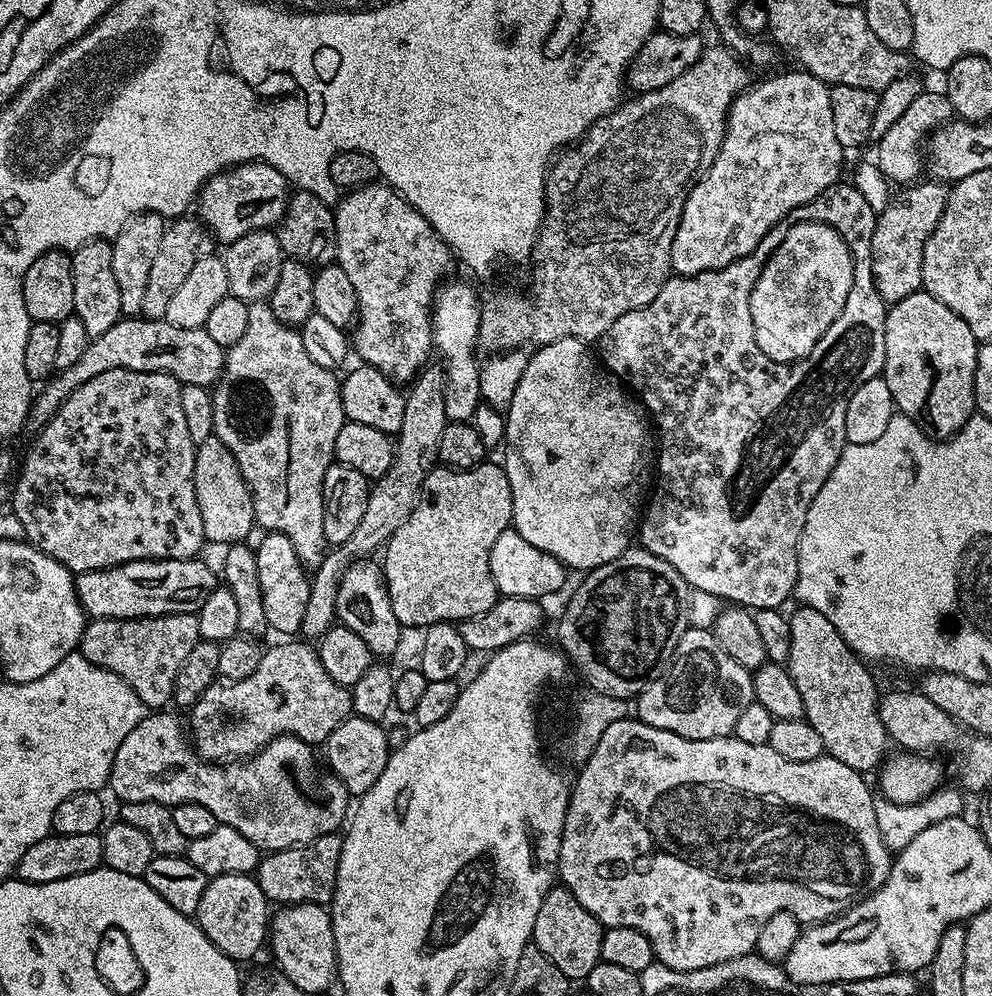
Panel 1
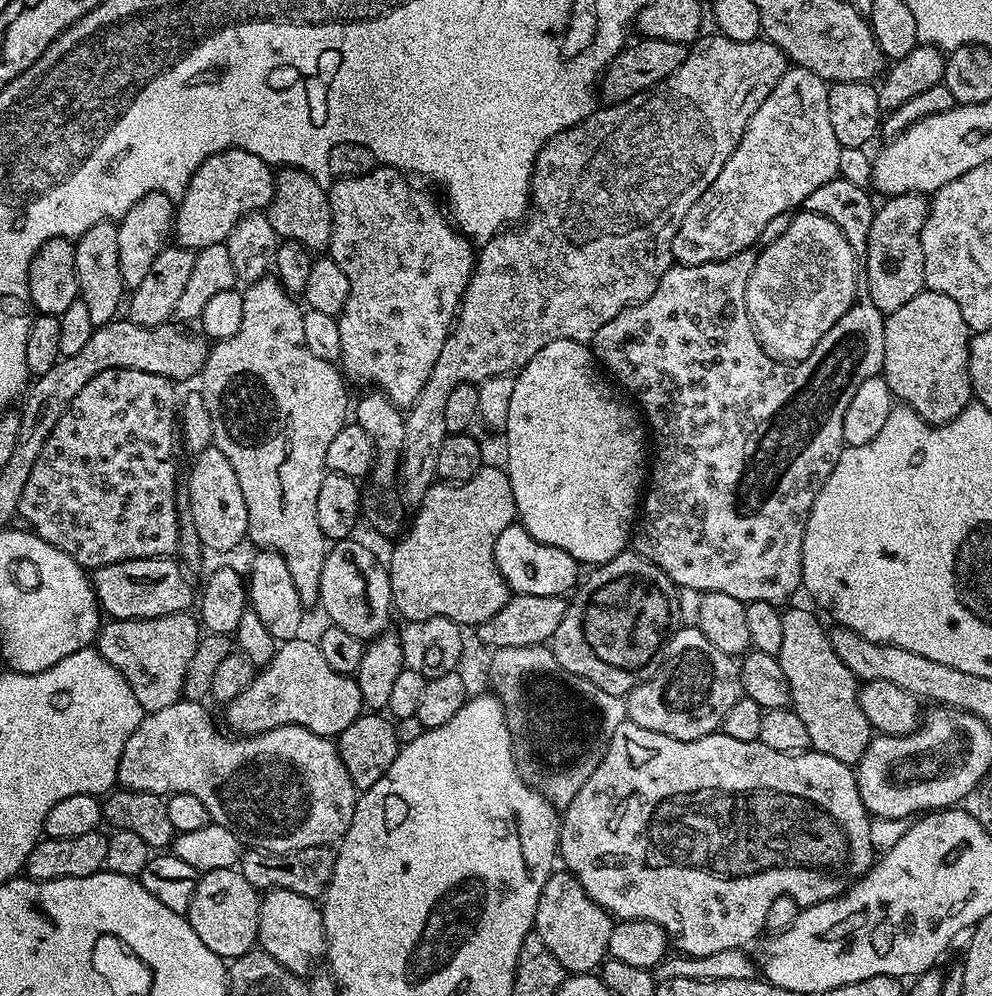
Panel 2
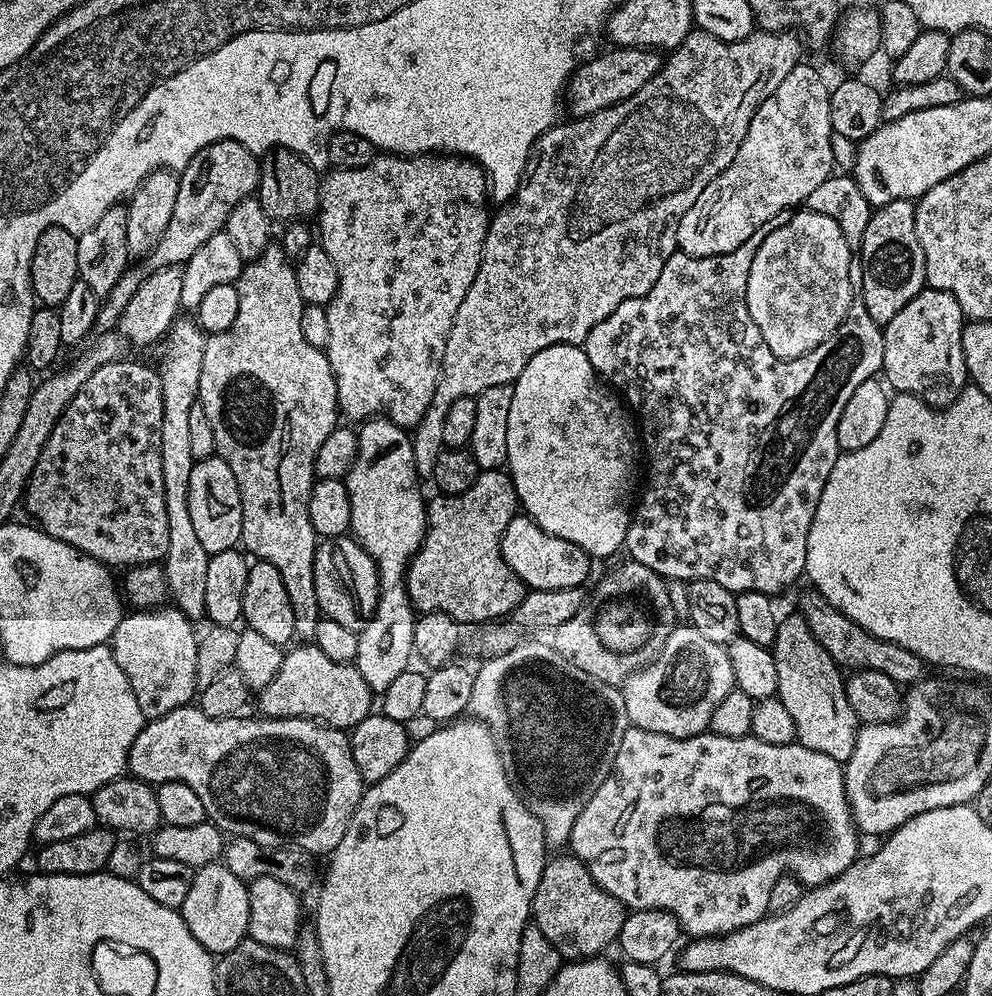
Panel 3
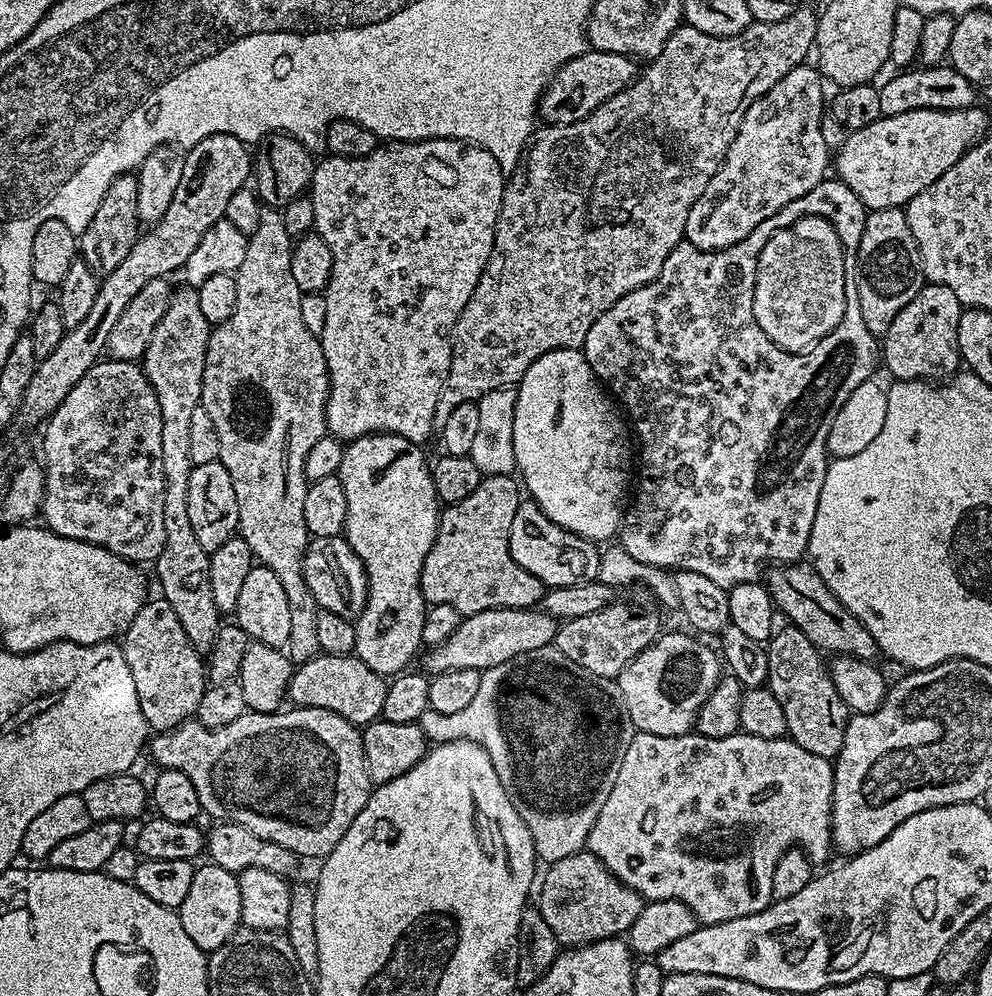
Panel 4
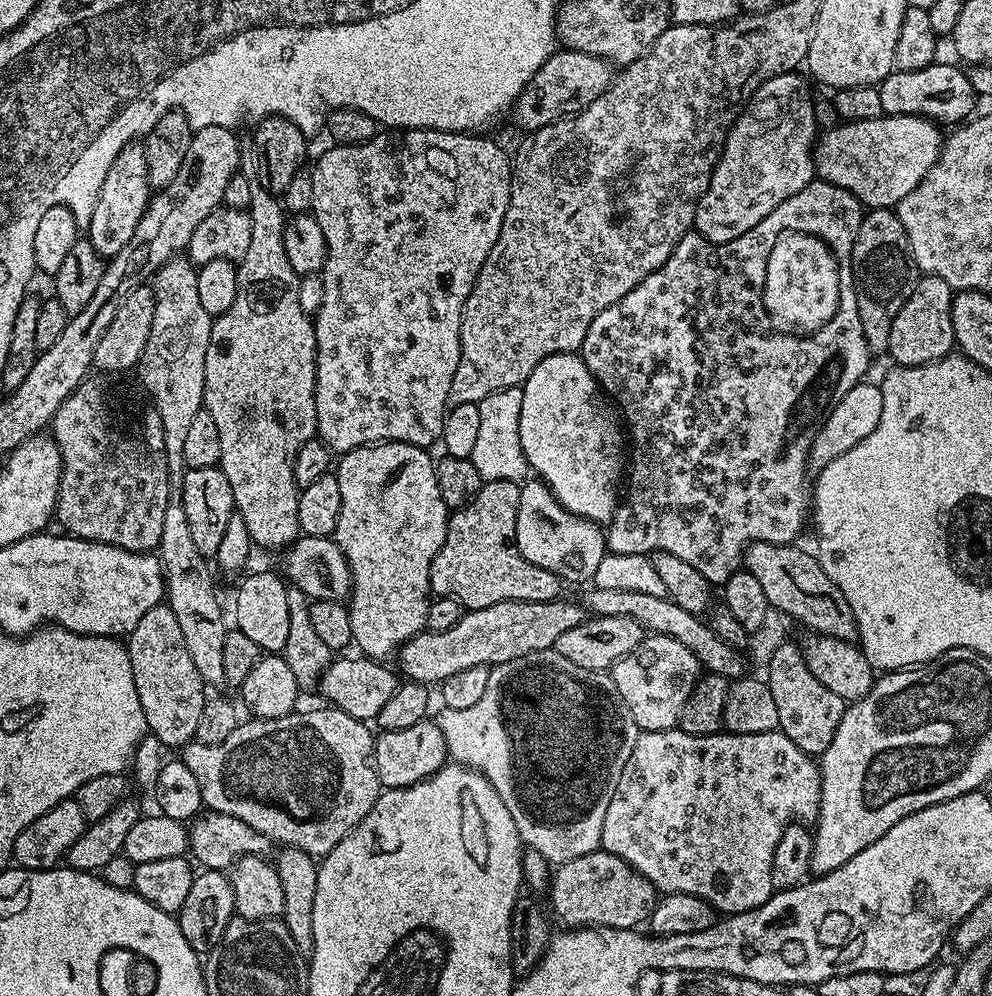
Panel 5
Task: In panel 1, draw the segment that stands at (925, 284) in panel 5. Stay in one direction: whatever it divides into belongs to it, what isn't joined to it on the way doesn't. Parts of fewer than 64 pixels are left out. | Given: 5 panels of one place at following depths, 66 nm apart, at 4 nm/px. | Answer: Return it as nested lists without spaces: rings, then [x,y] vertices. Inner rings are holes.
[[[923,290],[902,298],[891,305],[884,313],[884,337],[886,338],[886,358],[882,373],[886,386],[890,386],[890,394],[895,411],[902,416],[909,416],[916,421],[918,427],[928,436],[938,440],[947,440],[956,436],[966,426],[966,422],[976,412],[974,402],[974,366],[976,365],[976,335],[946,306],[946,302],[938,302]]]

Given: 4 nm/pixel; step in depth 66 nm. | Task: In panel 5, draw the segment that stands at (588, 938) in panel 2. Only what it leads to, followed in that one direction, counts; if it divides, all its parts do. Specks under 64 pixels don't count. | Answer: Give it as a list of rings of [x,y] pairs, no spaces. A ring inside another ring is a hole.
[[[597,850],[591,852],[590,854],[582,854],[582,858],[570,858],[570,862],[559,865],[551,873],[550,876],[550,889],[552,888],[552,908],[550,904],[550,912],[553,917],[556,916],[561,920],[561,925],[564,926],[575,926],[577,928],[634,928],[639,929],[641,925],[647,921],[648,917],[651,916],[654,906],[656,905],[658,899],[658,889],[654,887],[649,880],[642,874],[638,874],[629,866],[622,858],[618,858],[614,854],[603,850]]]

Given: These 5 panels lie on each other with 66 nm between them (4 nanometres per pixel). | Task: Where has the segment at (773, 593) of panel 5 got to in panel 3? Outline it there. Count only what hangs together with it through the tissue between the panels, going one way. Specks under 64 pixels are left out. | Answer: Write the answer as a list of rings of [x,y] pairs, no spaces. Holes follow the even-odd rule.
[[[808,590],[808,593],[800,600],[800,608],[799,611],[810,626],[814,638],[822,642],[822,650],[826,650],[826,654],[830,654],[830,658],[834,658],[834,662],[840,665],[841,669],[857,672],[878,670],[886,674],[886,678],[890,678],[895,684],[901,686],[911,686],[925,679],[925,661],[902,646],[888,644],[884,640],[876,639],[873,633],[862,630],[860,624],[846,618],[843,608],[830,606],[830,602],[823,600],[819,592]]]

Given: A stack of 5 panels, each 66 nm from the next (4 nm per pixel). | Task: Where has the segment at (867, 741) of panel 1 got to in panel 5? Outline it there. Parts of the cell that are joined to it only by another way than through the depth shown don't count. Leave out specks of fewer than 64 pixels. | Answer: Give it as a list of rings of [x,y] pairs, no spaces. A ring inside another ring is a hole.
[[[799,643],[780,644],[773,650],[768,660],[766,683],[778,709],[779,731],[784,732],[798,750],[819,758],[830,742],[834,742],[834,732],[838,730],[838,722],[842,722],[846,701],[818,682],[806,666],[804,649]]]

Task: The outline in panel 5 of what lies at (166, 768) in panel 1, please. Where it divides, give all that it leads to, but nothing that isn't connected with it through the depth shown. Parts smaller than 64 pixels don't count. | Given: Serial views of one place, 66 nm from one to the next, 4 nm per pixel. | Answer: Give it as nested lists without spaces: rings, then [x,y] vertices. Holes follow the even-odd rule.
[[[331,706],[323,707],[312,708],[309,712],[297,710],[282,718],[266,718],[265,720],[248,718],[245,724],[244,721],[237,723],[234,734],[229,734],[222,742],[217,744],[191,742],[184,745],[182,759],[186,766],[190,766],[194,778],[198,778],[198,787],[202,790],[204,808],[210,812],[226,813],[241,819],[242,822],[246,822],[246,826],[254,826],[254,830],[258,830],[258,834],[266,834],[277,845],[297,848],[310,854],[313,858],[328,856],[330,850],[334,850],[334,846],[338,846],[338,842],[342,842],[342,838],[346,838],[346,834],[350,834],[354,830],[354,826],[358,826],[358,822],[362,822],[362,818],[366,818],[366,814],[370,814],[370,810],[380,797],[382,789],[376,767],[372,761],[376,742],[374,732],[368,729],[371,727],[363,720],[350,718],[350,714],[346,714],[342,710]]]

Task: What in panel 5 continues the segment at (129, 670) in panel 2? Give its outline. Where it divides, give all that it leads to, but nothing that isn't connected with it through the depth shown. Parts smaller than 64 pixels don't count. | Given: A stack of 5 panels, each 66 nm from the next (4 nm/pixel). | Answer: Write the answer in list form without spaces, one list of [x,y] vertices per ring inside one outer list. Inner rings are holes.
[[[171,614],[163,615],[153,615],[152,624],[142,622],[134,626],[134,630],[126,637],[126,647],[130,658],[130,670],[134,670],[134,690],[138,690],[138,702],[142,702],[142,714],[148,723],[148,732],[156,735],[166,747],[178,750],[196,740],[198,718],[202,718],[202,706],[206,699],[206,685],[186,650],[182,629],[178,627],[178,618]]]

